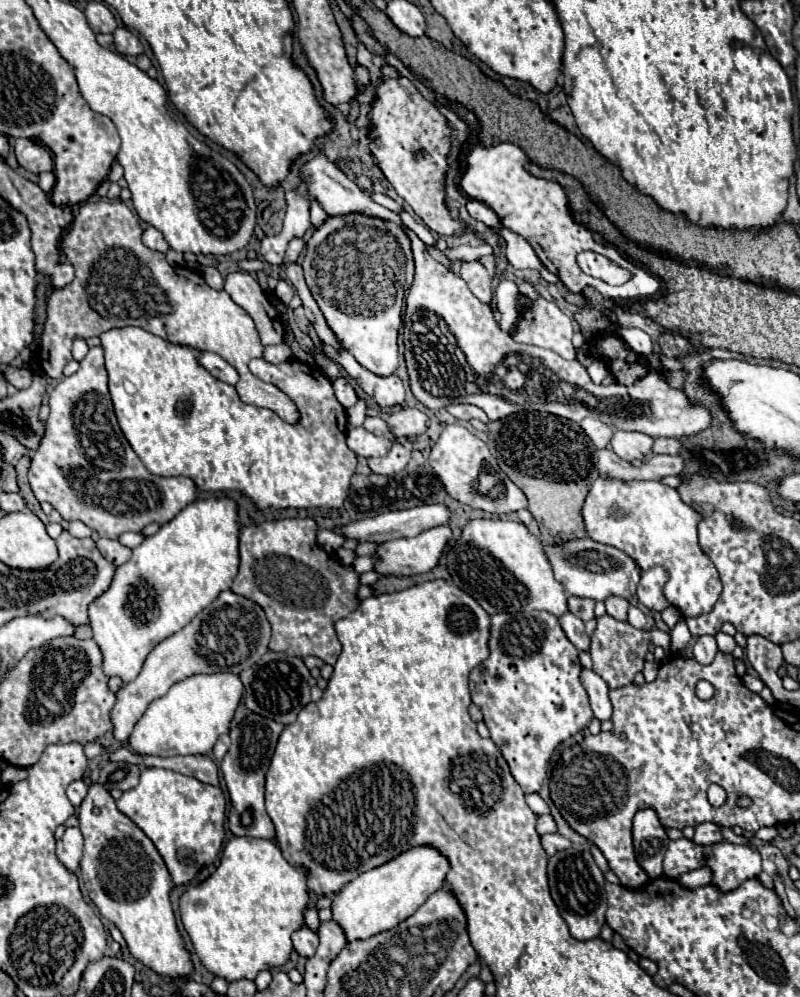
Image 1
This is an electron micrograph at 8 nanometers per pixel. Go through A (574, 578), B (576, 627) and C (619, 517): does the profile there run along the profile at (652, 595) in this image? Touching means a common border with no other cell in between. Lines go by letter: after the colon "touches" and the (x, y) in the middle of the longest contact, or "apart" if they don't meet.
A: touches (639, 583)
B: apart
C: touches (665, 582)

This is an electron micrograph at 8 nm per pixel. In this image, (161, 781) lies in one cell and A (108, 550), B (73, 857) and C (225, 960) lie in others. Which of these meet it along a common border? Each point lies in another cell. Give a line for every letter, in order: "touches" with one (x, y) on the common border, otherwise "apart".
A: apart
B: apart
C: touches (220, 852)

